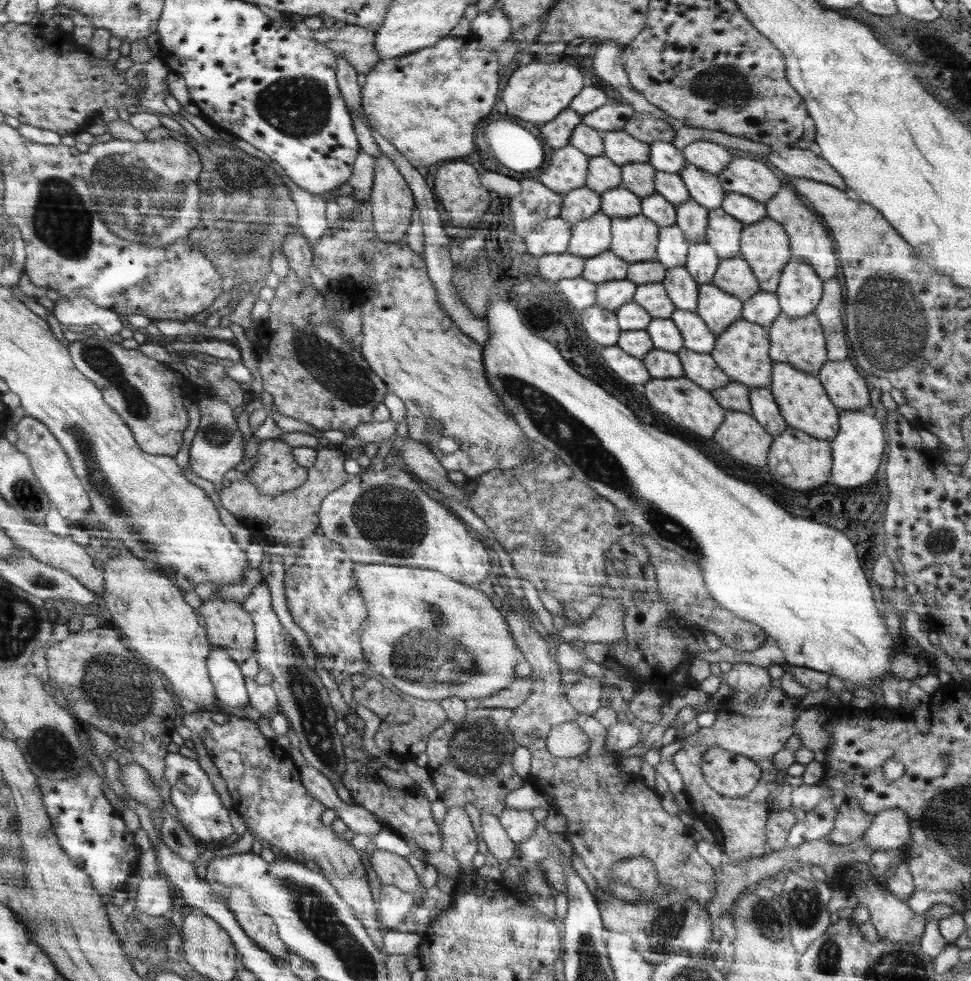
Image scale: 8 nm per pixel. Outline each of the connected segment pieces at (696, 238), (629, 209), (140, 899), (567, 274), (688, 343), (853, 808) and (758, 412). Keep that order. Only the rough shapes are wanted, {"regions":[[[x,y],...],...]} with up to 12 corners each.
{"regions":[[[691,198],[676,205],[675,224],[689,245],[706,240],[710,210]],[[620,185],[603,192],[601,212],[611,218],[641,214],[642,198]],[[160,872],[142,879],[136,907],[150,916],[173,908],[168,880]],[[563,253],[538,260],[538,272],[552,282],[577,278],[583,257]],[[678,309],[671,319],[684,348],[704,353],[717,338],[697,313]],[[845,800],[834,828],[834,844],[850,844],[869,830],[873,817],[856,800]],[[768,387],[749,389],[752,416],[774,438],[786,428]]]}

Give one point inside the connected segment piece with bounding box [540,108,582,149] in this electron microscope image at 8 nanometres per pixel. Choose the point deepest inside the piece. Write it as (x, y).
(557, 132)

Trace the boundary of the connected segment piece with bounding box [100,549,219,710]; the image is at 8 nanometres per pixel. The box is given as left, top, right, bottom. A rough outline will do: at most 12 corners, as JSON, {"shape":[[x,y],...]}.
{"shape":[[109,557],[100,596],[130,648],[198,710],[209,640],[162,572]]}

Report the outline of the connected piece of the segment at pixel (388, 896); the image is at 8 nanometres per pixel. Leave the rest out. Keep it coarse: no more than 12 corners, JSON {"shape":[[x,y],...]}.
{"shape":[[383,885],[382,924],[396,928],[414,904],[413,893]]}

